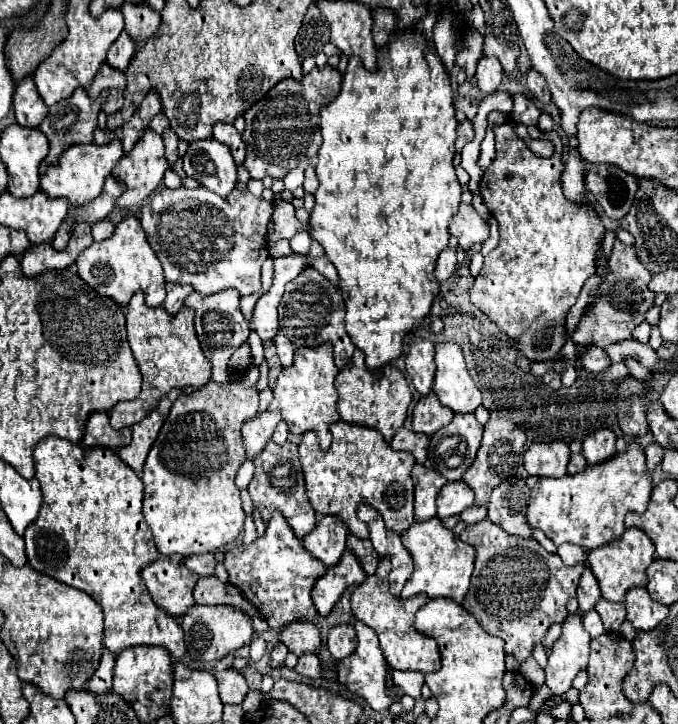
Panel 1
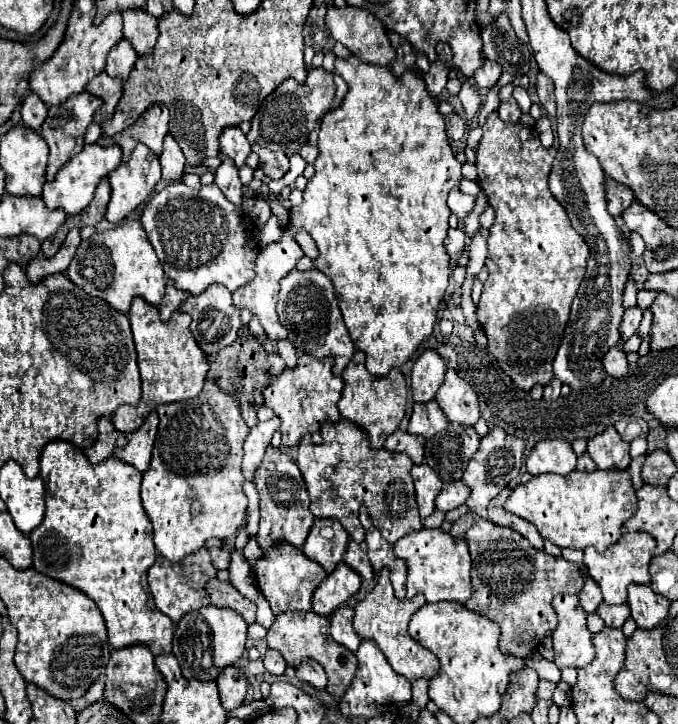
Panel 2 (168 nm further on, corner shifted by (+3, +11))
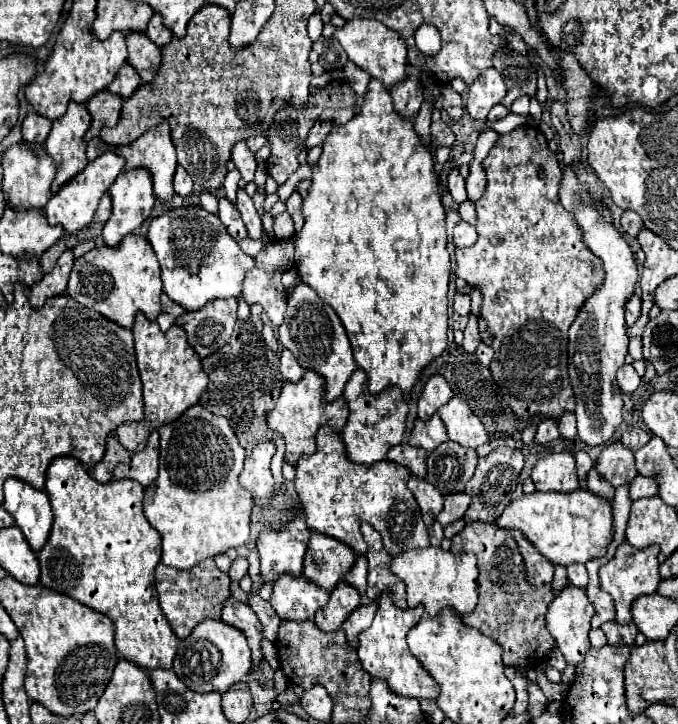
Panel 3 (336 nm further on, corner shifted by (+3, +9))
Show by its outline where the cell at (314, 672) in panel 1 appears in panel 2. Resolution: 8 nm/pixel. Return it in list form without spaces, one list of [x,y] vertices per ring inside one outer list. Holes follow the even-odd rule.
[[[308,658],[302,660],[302,664],[296,668],[296,676],[304,682],[310,682],[318,690],[326,686],[326,672],[316,660],[308,660]]]

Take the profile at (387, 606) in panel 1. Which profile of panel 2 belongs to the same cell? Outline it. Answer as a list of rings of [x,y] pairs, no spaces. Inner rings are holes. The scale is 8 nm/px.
[[[382,568],[376,578],[374,588],[354,608],[354,626],[356,626],[356,632],[360,634],[360,638],[372,638],[380,646],[380,650],[384,652],[384,656],[388,658],[392,668],[398,674],[406,676],[410,682],[416,678],[422,678],[422,676],[432,678],[438,672],[438,658],[428,648],[422,648],[408,632],[410,616],[424,602],[426,602],[426,598],[422,594],[414,596],[412,600],[398,600],[394,596],[394,590],[392,590],[392,584],[388,578],[388,570]]]

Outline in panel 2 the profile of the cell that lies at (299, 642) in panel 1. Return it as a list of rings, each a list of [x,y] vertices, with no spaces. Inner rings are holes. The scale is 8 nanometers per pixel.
[[[282,612],[268,628],[266,640],[268,646],[278,650],[292,666],[300,664],[300,660],[304,658],[314,658],[316,662],[320,662],[328,674],[328,692],[334,694],[336,700],[340,700],[342,694],[348,690],[348,684],[352,682],[352,676],[356,672],[356,656],[332,640],[328,618],[316,616],[316,612]]]

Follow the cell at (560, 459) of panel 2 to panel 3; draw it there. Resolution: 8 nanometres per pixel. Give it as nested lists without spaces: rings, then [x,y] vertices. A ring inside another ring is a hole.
[[[570,452],[544,454],[532,470],[532,480],[538,492],[568,494],[578,488],[578,474],[574,456]]]

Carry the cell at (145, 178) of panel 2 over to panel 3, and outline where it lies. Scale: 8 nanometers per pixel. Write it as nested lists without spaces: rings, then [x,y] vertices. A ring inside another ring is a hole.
[[[144,170],[122,172],[110,188],[112,216],[104,224],[102,240],[106,246],[120,246],[122,238],[134,232],[152,212],[156,198],[152,198],[152,182]]]

